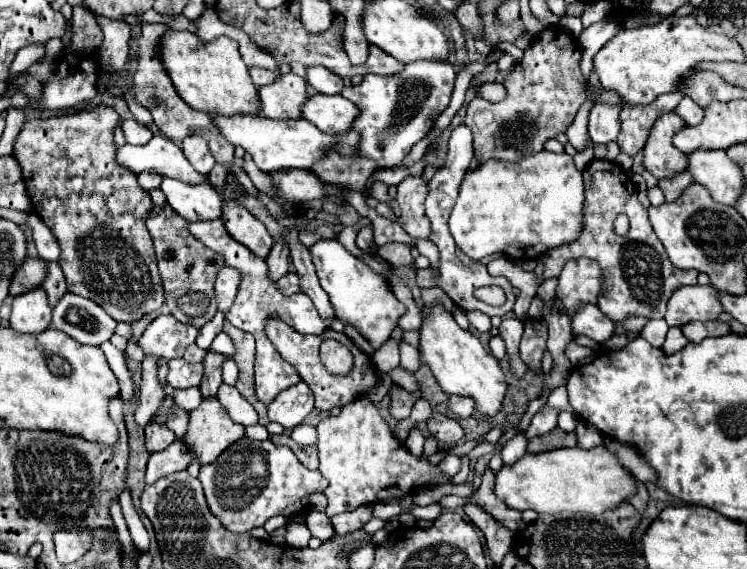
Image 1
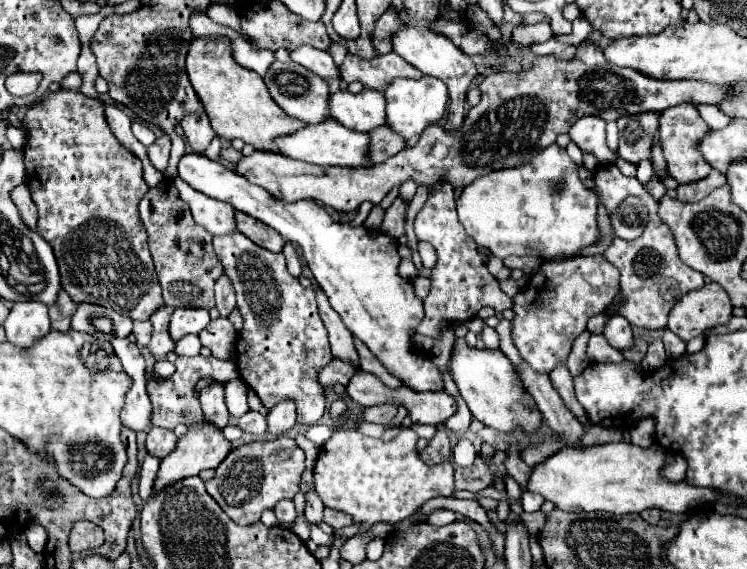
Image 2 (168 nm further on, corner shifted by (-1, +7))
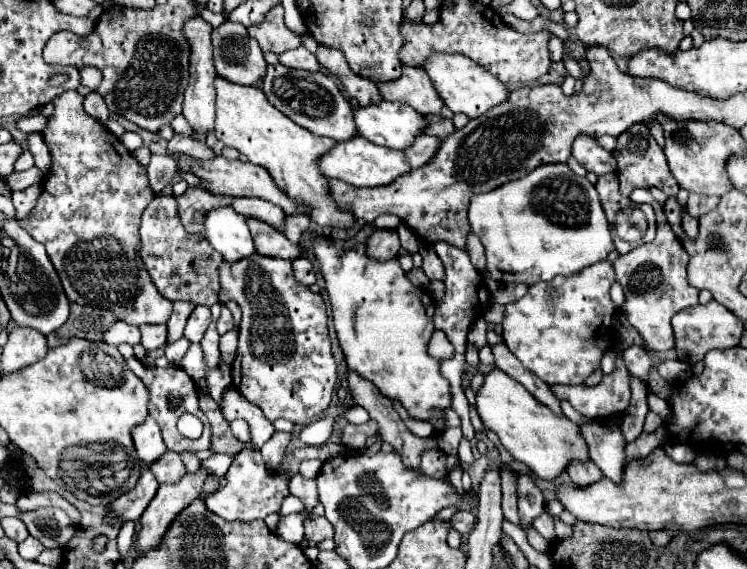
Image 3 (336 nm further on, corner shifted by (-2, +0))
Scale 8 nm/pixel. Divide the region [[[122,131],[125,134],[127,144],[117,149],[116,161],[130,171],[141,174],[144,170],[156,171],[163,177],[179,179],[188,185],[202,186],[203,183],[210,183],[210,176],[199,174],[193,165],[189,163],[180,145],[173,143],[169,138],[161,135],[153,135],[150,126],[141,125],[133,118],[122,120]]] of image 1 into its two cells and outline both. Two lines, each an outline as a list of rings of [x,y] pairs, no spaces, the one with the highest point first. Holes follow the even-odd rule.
[[[133,118],[122,120],[122,131],[127,144],[131,145],[145,145],[154,136],[150,126],[141,125]]]
[[[161,135],[153,136],[145,145],[125,144],[119,147],[116,161],[136,174],[150,170],[192,186],[210,183],[210,176],[199,174],[194,169],[180,145]]]

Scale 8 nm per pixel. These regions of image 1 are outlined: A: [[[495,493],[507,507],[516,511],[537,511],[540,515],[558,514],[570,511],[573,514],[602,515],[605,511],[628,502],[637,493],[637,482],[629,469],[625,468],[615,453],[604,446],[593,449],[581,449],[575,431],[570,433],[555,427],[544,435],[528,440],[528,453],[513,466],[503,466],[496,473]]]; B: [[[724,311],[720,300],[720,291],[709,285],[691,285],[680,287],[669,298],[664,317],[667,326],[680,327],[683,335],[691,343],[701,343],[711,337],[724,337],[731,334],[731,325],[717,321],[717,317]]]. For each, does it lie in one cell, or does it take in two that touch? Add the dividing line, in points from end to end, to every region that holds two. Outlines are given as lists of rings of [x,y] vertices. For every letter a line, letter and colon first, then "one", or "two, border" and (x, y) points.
A: two, border (577, 446), (554, 448), (536, 453), (528, 452)
B: two, border (716, 320), (692, 321), (680, 327)

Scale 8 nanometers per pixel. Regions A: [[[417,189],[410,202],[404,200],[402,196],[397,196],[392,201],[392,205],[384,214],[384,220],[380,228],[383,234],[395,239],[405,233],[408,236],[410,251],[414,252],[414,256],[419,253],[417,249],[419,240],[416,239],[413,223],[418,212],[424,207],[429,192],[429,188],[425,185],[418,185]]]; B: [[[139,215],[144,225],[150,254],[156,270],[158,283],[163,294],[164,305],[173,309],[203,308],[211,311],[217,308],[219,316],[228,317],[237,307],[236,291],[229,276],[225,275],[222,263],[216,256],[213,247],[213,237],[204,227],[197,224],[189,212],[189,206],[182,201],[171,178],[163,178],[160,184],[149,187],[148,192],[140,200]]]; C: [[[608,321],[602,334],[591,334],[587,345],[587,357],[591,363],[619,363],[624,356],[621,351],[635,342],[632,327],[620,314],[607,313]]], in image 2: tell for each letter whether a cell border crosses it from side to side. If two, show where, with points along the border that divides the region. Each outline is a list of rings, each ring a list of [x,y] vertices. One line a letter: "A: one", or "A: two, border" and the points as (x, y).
A: two, border (410, 202), (405, 214), (405, 232)
B: two, border (223, 272), (214, 283), (215, 306)
C: two, border (602, 333), (603, 337), (620, 351)

